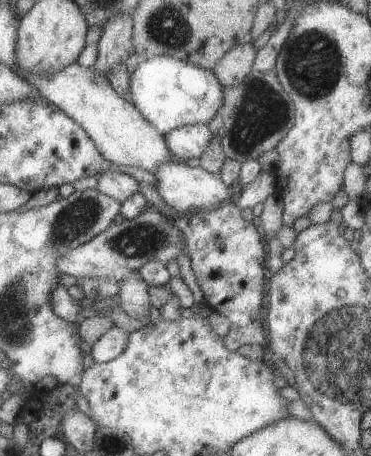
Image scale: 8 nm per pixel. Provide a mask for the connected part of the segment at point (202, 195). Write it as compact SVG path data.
M172 159L171 162L163 162L155 172L153 172L155 184L153 185L155 192L159 194L159 198L173 208L177 212L186 215L190 212L201 210L209 210L209 208L219 208L221 204L225 205L227 200L233 201L237 198L239 188L225 186L220 176L215 176L200 166L189 167L184 162Z

